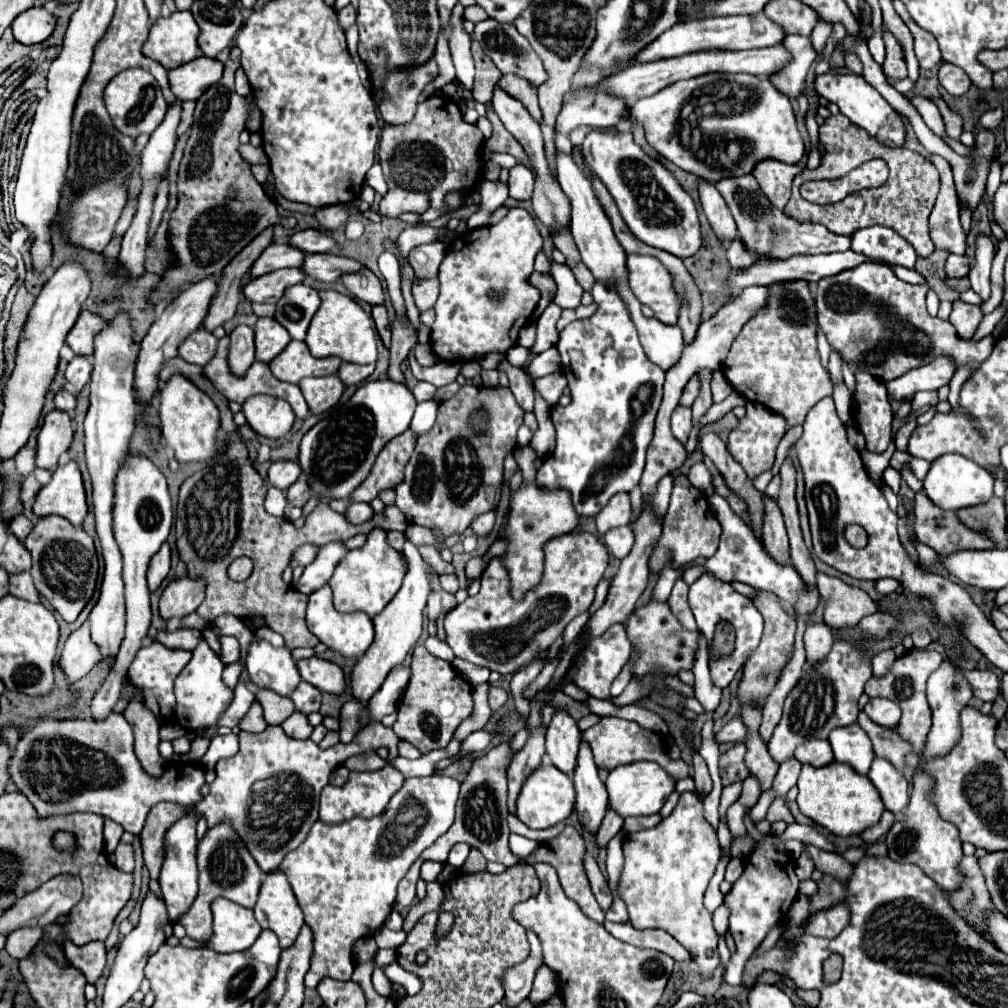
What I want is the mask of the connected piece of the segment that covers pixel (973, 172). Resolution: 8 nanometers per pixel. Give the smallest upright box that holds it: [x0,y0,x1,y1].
[943,129,995,213]

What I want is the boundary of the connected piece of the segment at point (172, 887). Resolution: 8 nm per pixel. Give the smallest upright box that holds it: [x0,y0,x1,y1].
[159,811,197,923]

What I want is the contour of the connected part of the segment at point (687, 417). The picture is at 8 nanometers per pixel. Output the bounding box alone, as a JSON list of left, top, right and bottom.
[671,407,691,445]

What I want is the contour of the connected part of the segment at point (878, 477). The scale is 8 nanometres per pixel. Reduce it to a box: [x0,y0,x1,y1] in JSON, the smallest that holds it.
[861,441,895,487]

